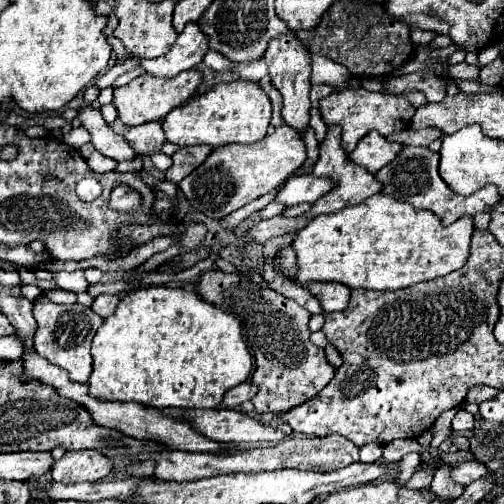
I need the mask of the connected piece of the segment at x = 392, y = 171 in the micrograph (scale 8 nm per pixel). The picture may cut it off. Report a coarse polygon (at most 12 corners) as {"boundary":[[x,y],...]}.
{"boundary":[[404,146],[376,178],[384,194],[438,214],[450,226],[490,212],[502,196],[468,198],[440,180],[438,154]]}

